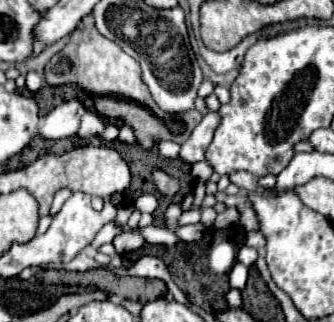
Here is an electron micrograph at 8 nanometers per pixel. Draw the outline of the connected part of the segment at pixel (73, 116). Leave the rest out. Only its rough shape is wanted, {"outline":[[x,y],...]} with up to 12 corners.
{"outline":[[79,100],[55,106],[43,120],[39,136],[71,138],[85,108]]}

